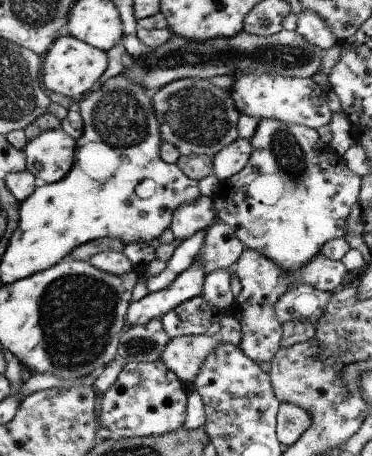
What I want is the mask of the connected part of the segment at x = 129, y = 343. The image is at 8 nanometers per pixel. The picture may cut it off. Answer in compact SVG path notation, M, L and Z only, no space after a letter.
M161 318L143 325L126 326L119 338L118 356L126 363L156 362L162 359L169 340Z

